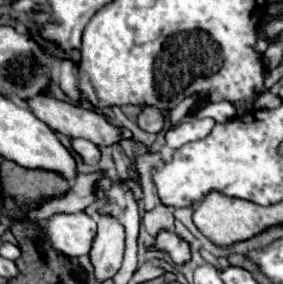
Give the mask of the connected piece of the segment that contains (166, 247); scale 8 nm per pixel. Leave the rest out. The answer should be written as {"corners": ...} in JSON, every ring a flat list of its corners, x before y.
{"corners":[[161,229,155,239,153,245,149,247,149,251,161,251,165,253,173,265,185,265,191,261,191,249,189,249,189,241,185,241,183,237,179,237,173,231]]}

